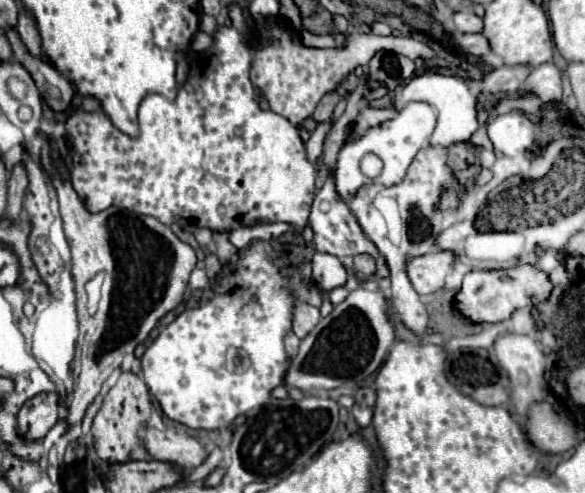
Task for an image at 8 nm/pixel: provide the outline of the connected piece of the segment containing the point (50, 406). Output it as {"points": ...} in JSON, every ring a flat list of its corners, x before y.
{"points":[[58,392,36,394,22,406,18,414,20,434,28,440,44,438,48,430,56,426,56,422,58,422]]}

